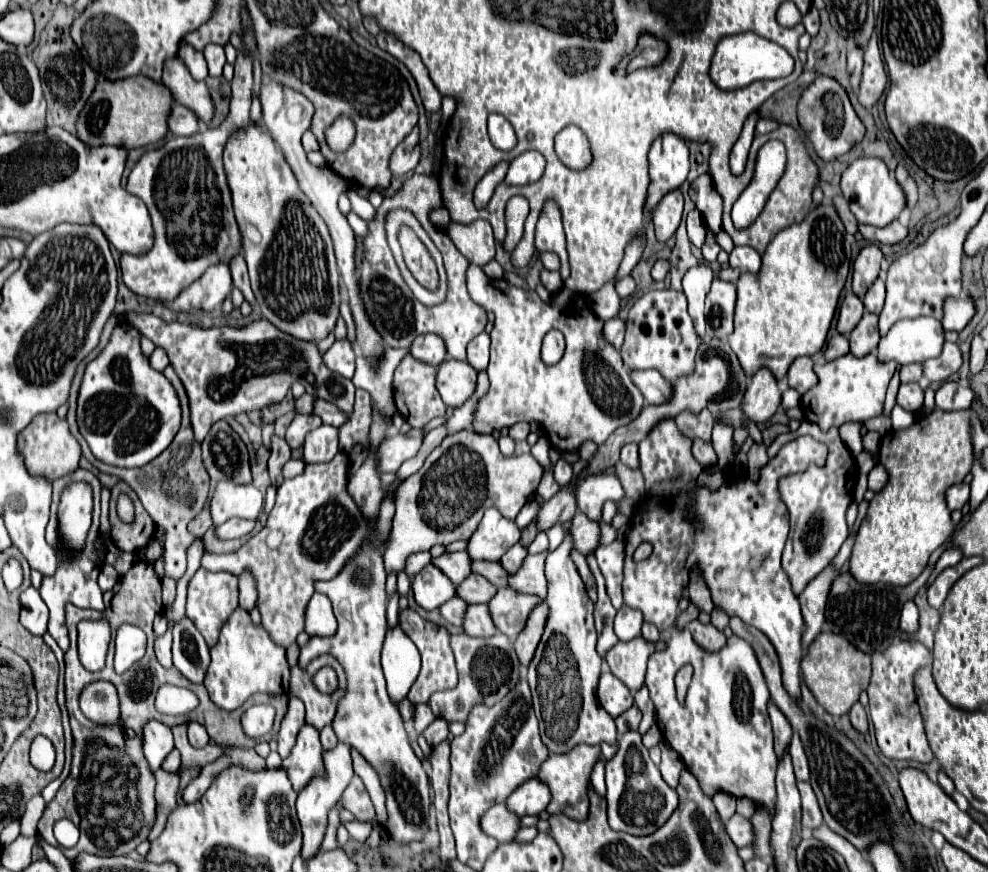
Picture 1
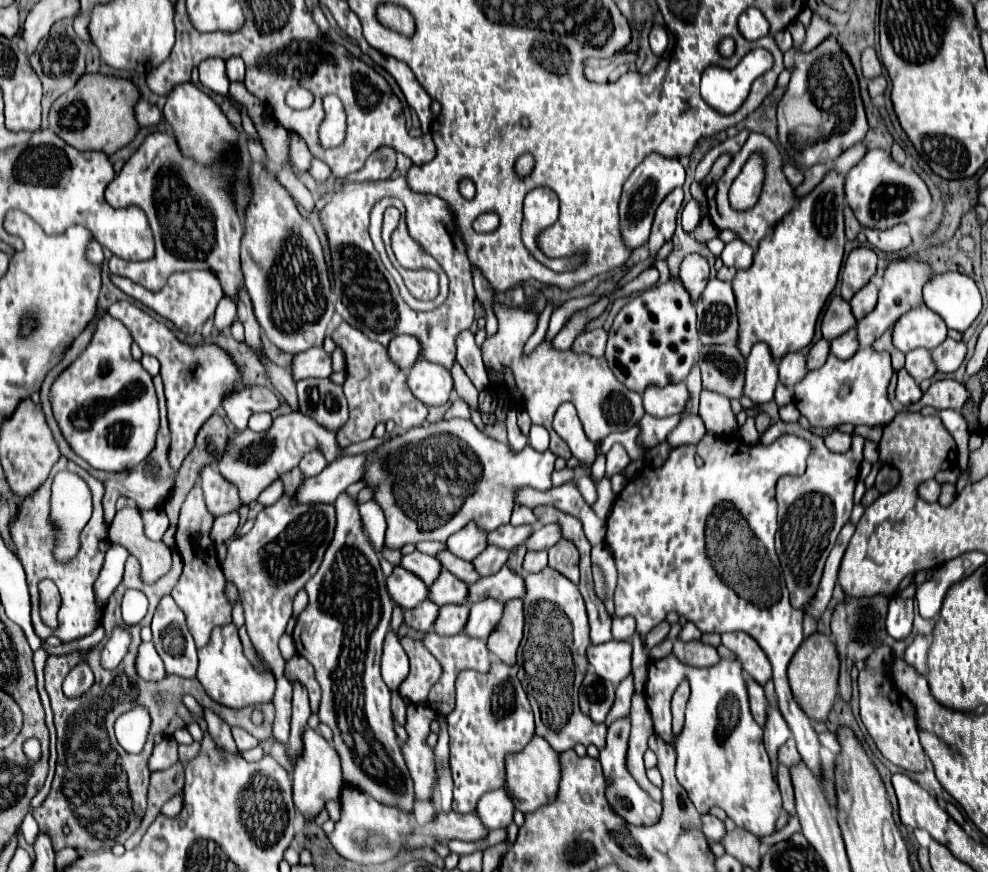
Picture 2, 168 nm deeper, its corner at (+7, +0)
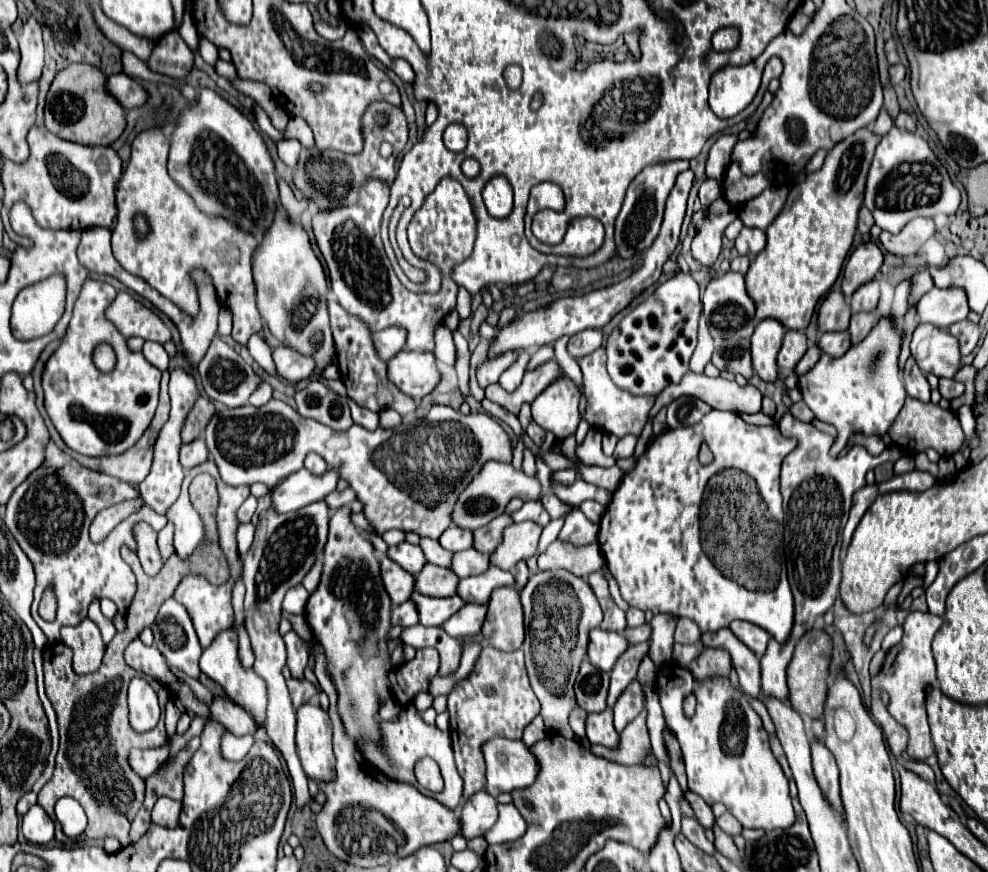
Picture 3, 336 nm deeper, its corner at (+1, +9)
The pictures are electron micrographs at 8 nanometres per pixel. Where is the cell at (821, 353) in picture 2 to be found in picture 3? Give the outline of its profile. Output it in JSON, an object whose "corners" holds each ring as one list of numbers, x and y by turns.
{"corners":[[814,343,814,345,812,345,808,351,806,351,804,359,798,363,798,367,796,367,796,373,798,373,798,375,802,375,802,373,806,373,808,369,812,369,812,367,818,363,820,355,822,355,822,351,820,351,818,343]]}

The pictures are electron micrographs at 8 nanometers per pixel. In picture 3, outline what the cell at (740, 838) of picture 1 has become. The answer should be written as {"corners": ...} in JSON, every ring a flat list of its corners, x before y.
{"corners":[[688,791,688,793,686,793,686,799,690,801,690,805,692,805,692,809,694,809,696,819,700,821,700,825,702,825,702,827,706,827,706,829,712,829,712,827,714,827,714,823,716,823,716,817,714,817,714,813,712,813,710,805,706,805,706,803,704,803,704,799,702,799,700,795,694,795,692,791]]}

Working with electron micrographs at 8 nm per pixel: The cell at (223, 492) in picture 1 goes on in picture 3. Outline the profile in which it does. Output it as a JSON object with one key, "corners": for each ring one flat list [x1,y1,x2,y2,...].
{"corners":[[196,439,188,445,182,445,182,449,180,449,180,463,184,469,192,469,198,463,204,463,206,459,210,459,210,455,206,451,204,439]]}

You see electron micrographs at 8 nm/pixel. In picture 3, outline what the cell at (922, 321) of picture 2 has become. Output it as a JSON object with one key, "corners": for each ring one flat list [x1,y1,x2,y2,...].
{"corners":[[932,289,916,305,918,321,930,323,934,327,948,329,952,323,966,319,970,313,966,303,966,293,962,289]]}

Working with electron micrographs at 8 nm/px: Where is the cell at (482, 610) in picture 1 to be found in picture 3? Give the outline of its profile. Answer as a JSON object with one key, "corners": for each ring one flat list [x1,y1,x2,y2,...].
{"corners":[[412,593,412,601,418,607,420,613,420,623,430,627,430,625,442,625,446,619,450,619,450,615,454,615,464,603,462,599,458,599,458,595,454,597,446,597,446,599,436,599,436,597,426,597,420,593]]}

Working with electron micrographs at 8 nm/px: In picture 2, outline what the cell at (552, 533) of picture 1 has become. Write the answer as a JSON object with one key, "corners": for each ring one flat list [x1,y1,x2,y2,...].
{"corners":[[562,538,560,542,556,542,550,550,548,550,548,556,550,556,550,566,552,570,560,572,562,576,566,576,570,582,578,584,578,578,580,578,580,570,578,570,578,564,580,564,580,552,578,548]]}

